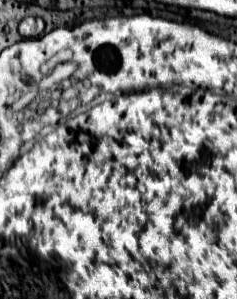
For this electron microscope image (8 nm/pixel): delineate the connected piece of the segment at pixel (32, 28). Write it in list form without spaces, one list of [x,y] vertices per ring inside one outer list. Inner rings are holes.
[[[29,16],[19,24],[19,34],[23,38],[37,38],[37,36],[43,34],[43,30],[45,30],[45,22],[41,18]]]

